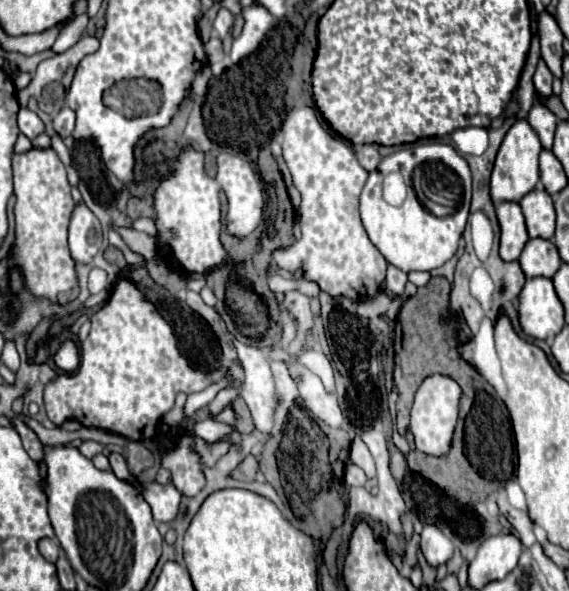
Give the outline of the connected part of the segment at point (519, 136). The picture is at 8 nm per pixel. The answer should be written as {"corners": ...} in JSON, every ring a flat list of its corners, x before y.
{"corners":[[517,120,503,138,499,148,495,168,491,174,491,198,497,200,521,200,527,192,531,192,539,182,539,152,543,150,537,132,531,128,527,120]]}

